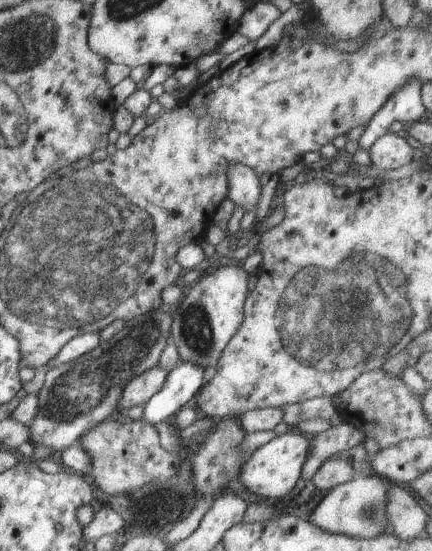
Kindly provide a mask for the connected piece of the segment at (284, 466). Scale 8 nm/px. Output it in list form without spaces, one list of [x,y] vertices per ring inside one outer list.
[[[289,430],[257,448],[243,465],[239,485],[245,485],[255,499],[283,498],[291,490],[303,486],[302,471],[311,450],[311,442],[298,430]]]

